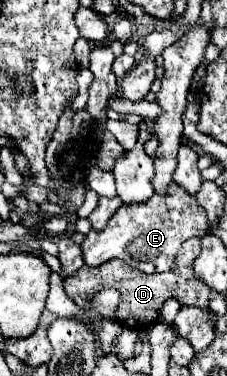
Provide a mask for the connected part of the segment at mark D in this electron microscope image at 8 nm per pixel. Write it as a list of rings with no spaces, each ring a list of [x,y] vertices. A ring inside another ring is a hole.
[[[198,238],[184,242],[182,248],[178,250],[178,256],[176,256],[172,270],[162,272],[162,274],[145,274],[117,258],[96,268],[84,265],[78,274],[74,274],[72,278],[68,278],[64,282],[64,290],[66,290],[68,298],[72,298],[78,306],[84,306],[84,304],[88,306],[90,304],[88,298],[98,294],[100,290],[116,288],[122,298],[120,298],[118,308],[112,312],[112,318],[116,318],[118,322],[122,322],[128,328],[148,330],[160,318],[160,310],[168,298],[176,298],[182,306],[198,306],[198,308],[208,306],[208,298],[210,298],[208,286],[204,286],[202,282],[192,278],[192,262],[196,260],[198,252],[200,252],[200,240]]]

